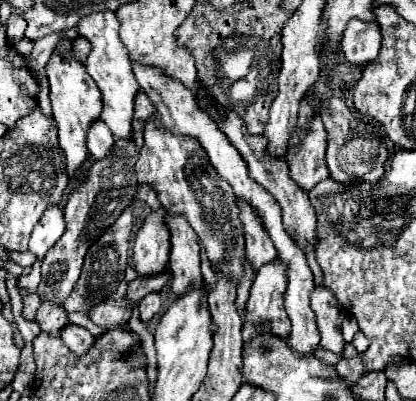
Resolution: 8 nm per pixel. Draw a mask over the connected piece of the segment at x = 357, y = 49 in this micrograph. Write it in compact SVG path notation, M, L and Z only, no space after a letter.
M350 20L340 40L340 48L344 52L346 62L354 66L364 66L372 62L380 52L382 36L378 22L364 22L364 20Z

